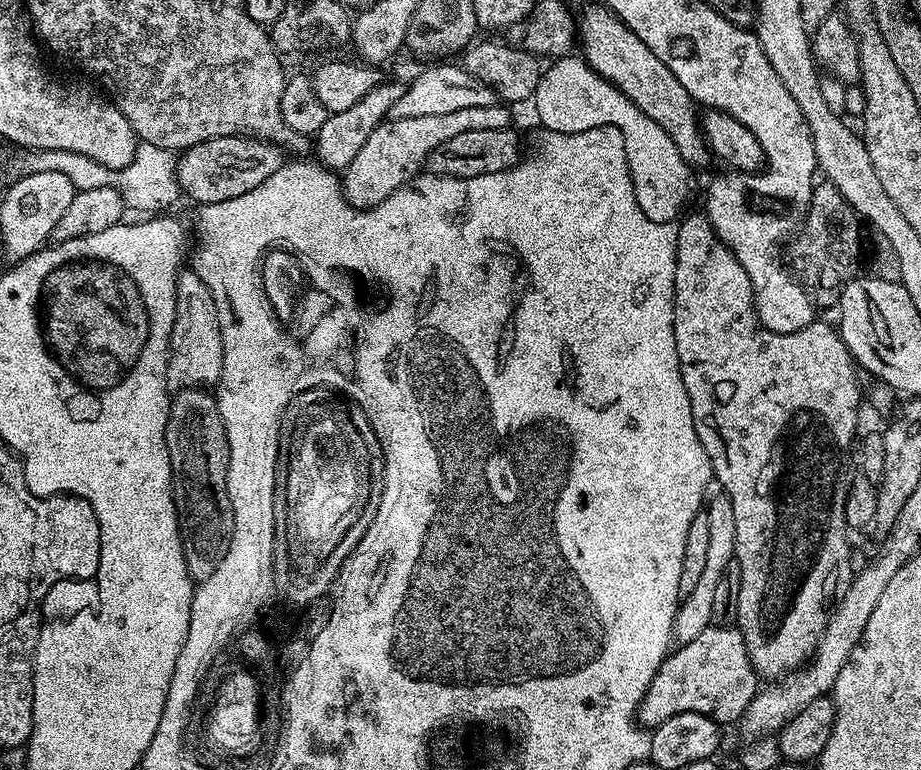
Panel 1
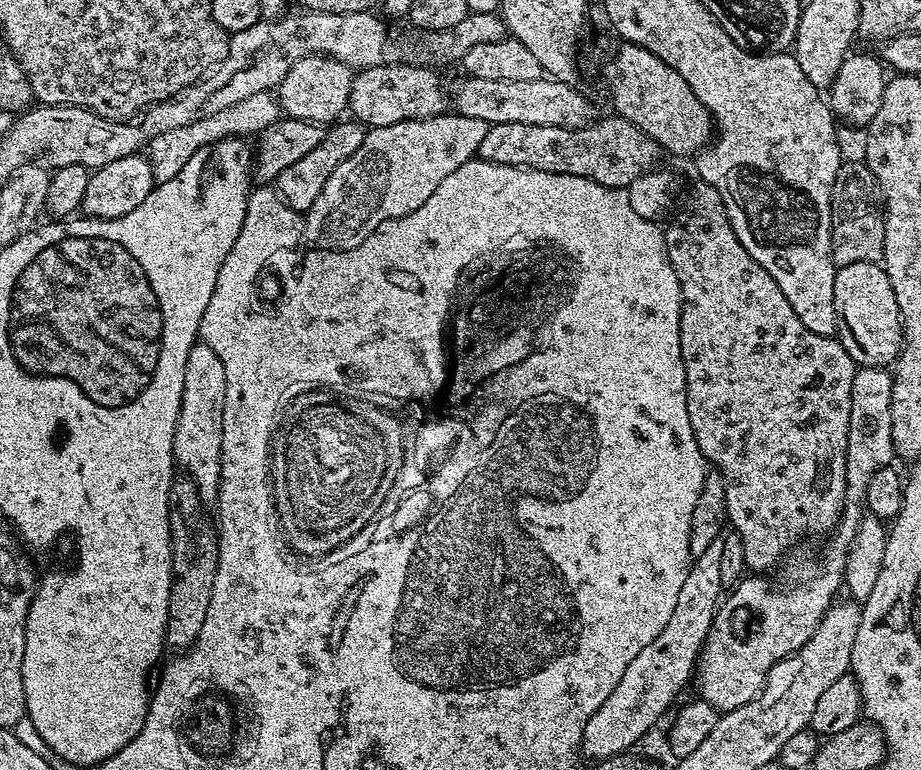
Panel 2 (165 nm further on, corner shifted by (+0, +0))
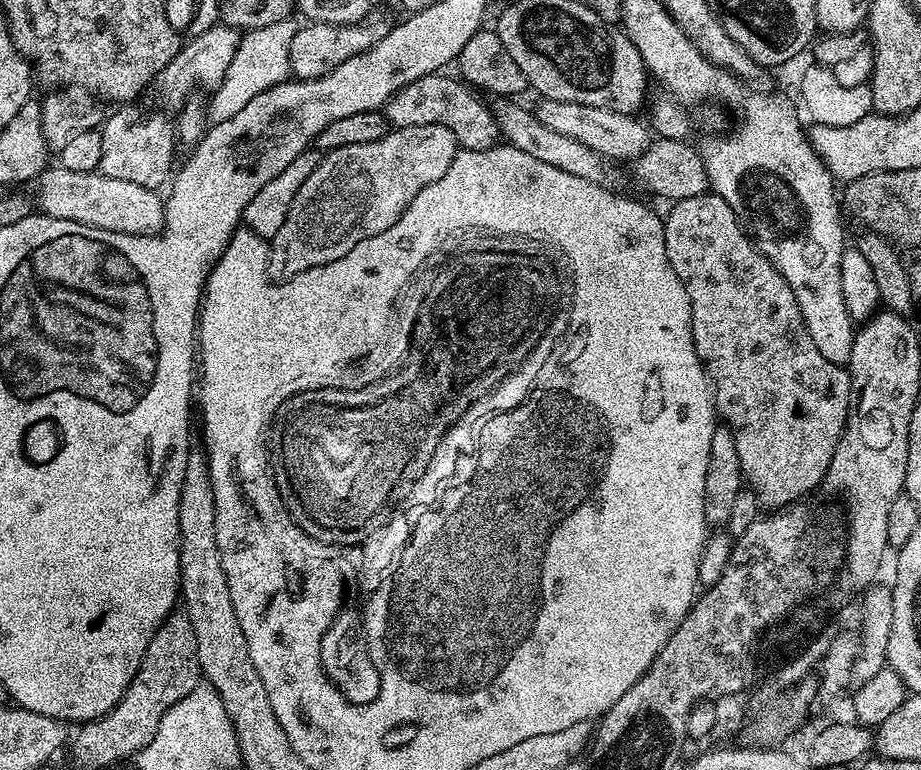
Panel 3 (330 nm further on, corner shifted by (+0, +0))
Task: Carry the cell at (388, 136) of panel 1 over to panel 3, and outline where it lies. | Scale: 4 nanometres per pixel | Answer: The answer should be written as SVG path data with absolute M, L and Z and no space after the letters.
M441 124L392 128L378 142L331 149L314 174L302 182L282 230L270 241L268 279L292 280L306 270L350 254L358 242L390 230L408 203L450 170L457 151L454 134Z

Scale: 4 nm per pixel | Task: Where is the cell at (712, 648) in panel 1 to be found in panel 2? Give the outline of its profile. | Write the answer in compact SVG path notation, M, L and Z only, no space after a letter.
M860 366L856 369L850 406L850 434L846 442L844 512L834 531L823 541L825 544L820 556L789 559L783 565L784 576L788 580L781 584L771 584L760 574L745 575L721 599L694 673L694 688L696 684L700 691L697 692L699 699L710 702L710 706L721 713L746 706L756 699L768 681L769 670L810 642L810 634L818 630L818 622L822 622L826 610L837 599L836 591L841 591L844 582L850 542L854 534L858 534L860 520L866 515L864 499L870 478L874 478L874 470L891 465L894 460L894 438L890 428L893 379L893 373L887 367Z

